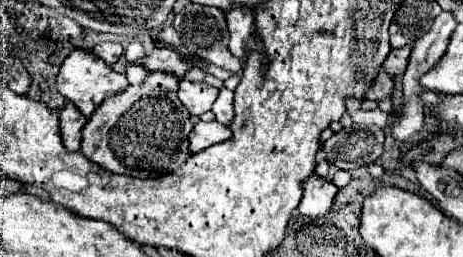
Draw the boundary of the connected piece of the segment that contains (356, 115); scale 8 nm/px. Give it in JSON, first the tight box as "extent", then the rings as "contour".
{"extent":[350,109,388,129],"contour":[[[380,109],[354,111],[354,113],[350,113],[350,117],[352,117],[354,123],[360,123],[360,125],[378,125],[380,129],[386,127],[386,119],[388,119],[388,115],[384,111],[380,111]]]}

